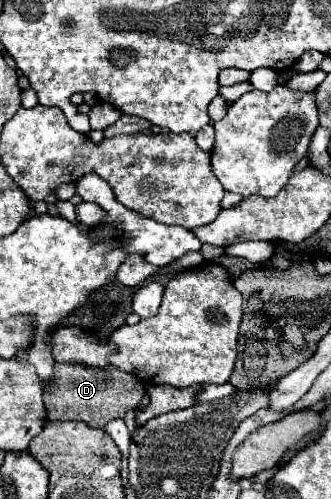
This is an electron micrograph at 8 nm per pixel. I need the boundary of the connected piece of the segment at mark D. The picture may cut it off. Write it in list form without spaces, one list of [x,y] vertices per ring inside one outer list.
[[[55,364],[55,380],[43,392],[43,402],[49,420],[79,420],[95,428],[107,426],[113,418],[123,418],[127,410],[137,410],[145,394],[143,384],[135,374],[123,374],[117,368],[89,368],[79,364]]]

